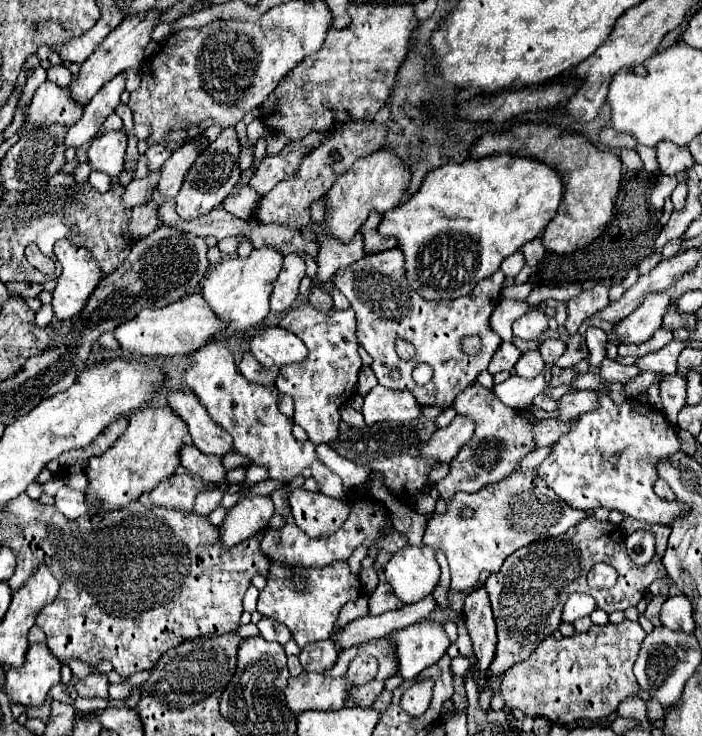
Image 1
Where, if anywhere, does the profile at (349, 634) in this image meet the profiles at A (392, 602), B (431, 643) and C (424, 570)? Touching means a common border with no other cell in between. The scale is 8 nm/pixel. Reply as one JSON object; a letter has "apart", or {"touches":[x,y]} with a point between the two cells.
{"A":{"touches":[387,611]},"B":{"touches":[407,625]},"C":{"touches":[418,601]}}

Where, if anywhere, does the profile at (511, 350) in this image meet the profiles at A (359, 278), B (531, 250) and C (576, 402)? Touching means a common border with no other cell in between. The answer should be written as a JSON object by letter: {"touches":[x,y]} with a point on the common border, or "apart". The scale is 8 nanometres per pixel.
{"A":{"touches":[493,355]},"B":"apart","C":"apart"}

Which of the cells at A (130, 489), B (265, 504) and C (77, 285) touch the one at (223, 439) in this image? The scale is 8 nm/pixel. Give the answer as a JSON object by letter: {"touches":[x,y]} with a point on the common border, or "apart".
{"A":{"touches":[183,420]},"B":"apart","C":"apart"}

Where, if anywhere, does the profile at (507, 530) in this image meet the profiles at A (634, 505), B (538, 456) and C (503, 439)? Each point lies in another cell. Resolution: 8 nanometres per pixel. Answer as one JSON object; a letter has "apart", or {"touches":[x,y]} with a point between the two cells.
{"A":{"touches":[558,495]},"B":{"touches":[525,469]},"C":{"touches":[481,487]}}

